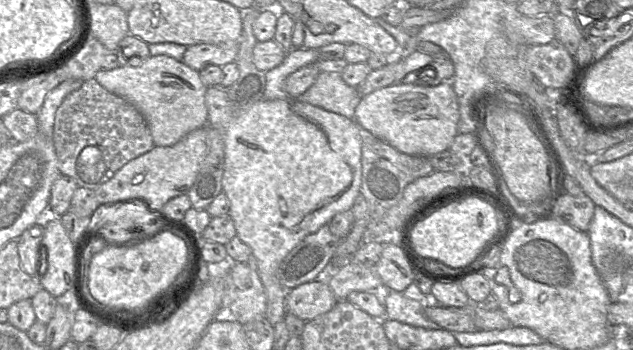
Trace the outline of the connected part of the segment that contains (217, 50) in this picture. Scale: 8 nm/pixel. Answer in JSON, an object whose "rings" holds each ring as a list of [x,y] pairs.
{"rings":[[[227,42],[223,44],[195,44],[188,46],[182,62],[190,68],[201,71],[209,65],[223,67],[236,60],[239,43]]]}

